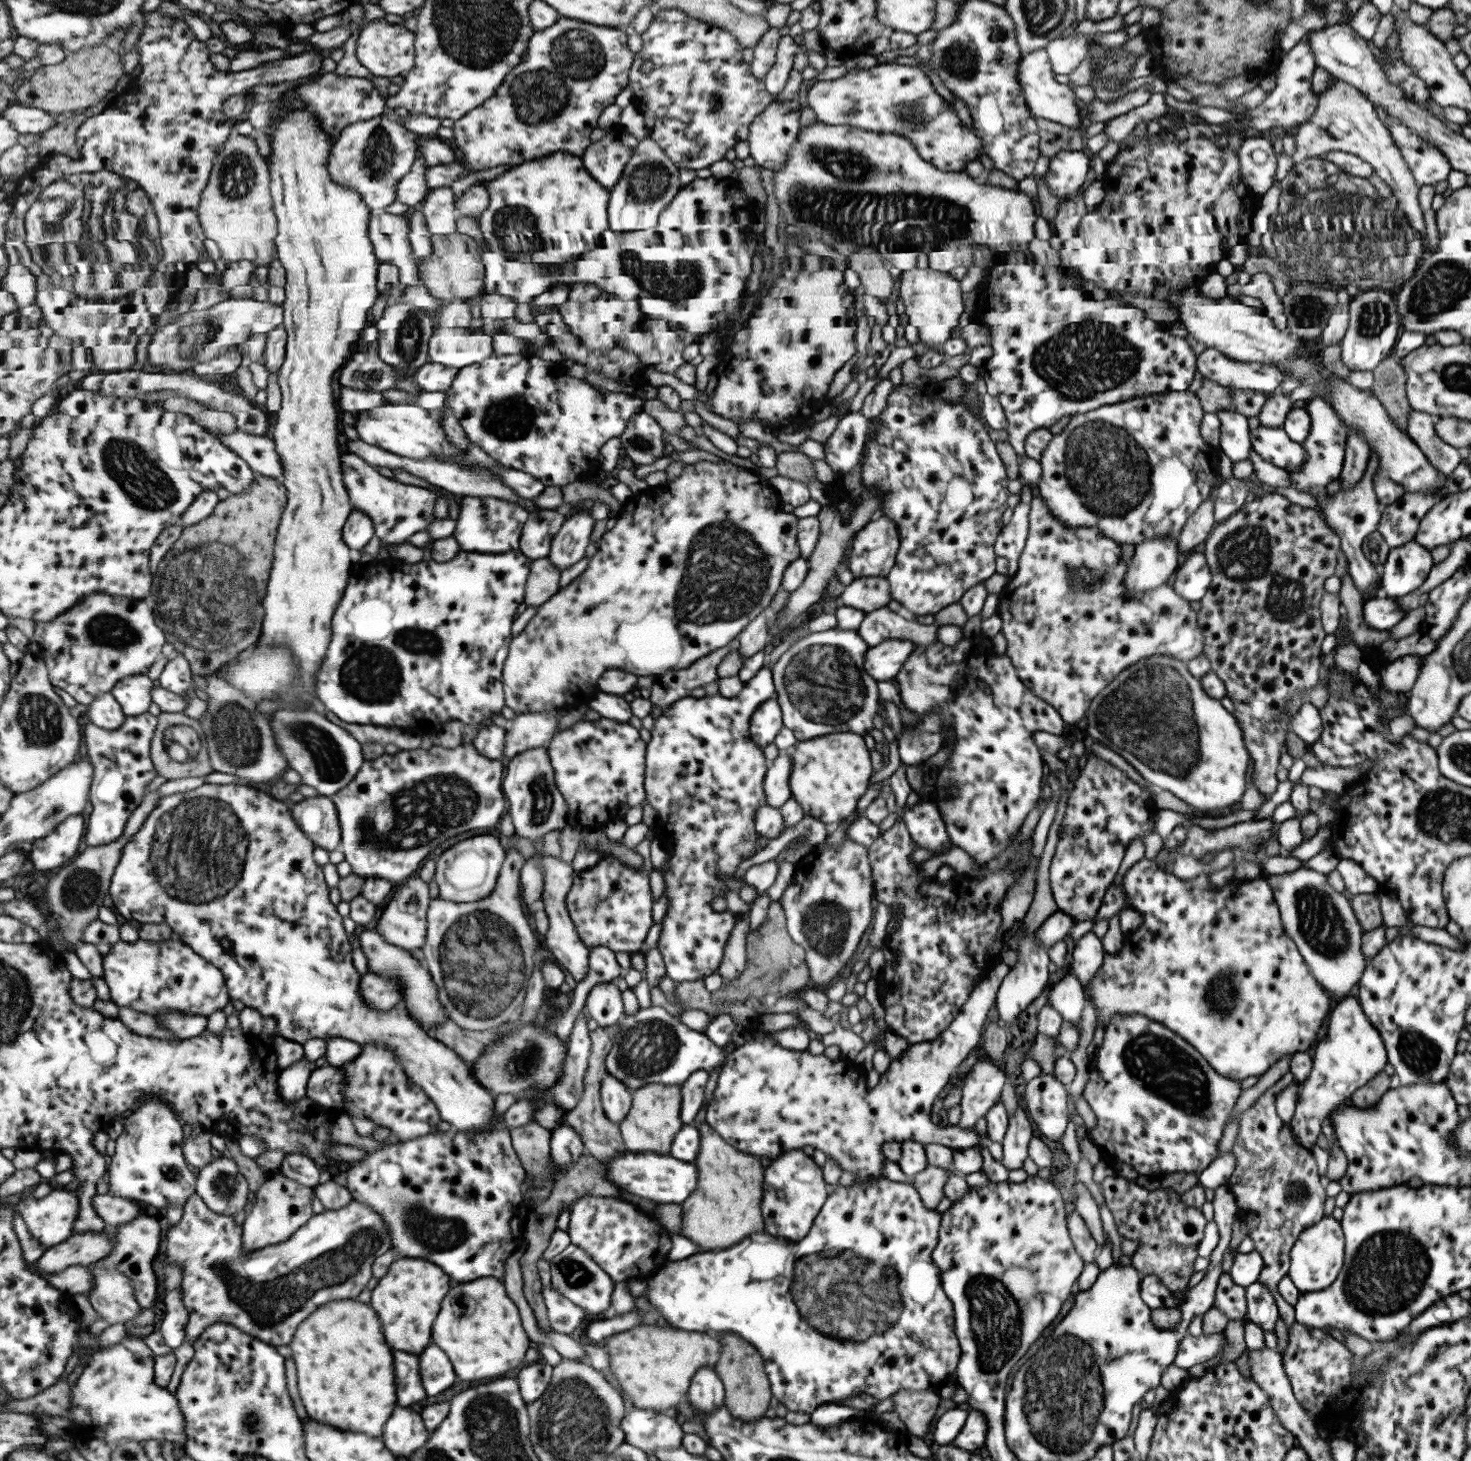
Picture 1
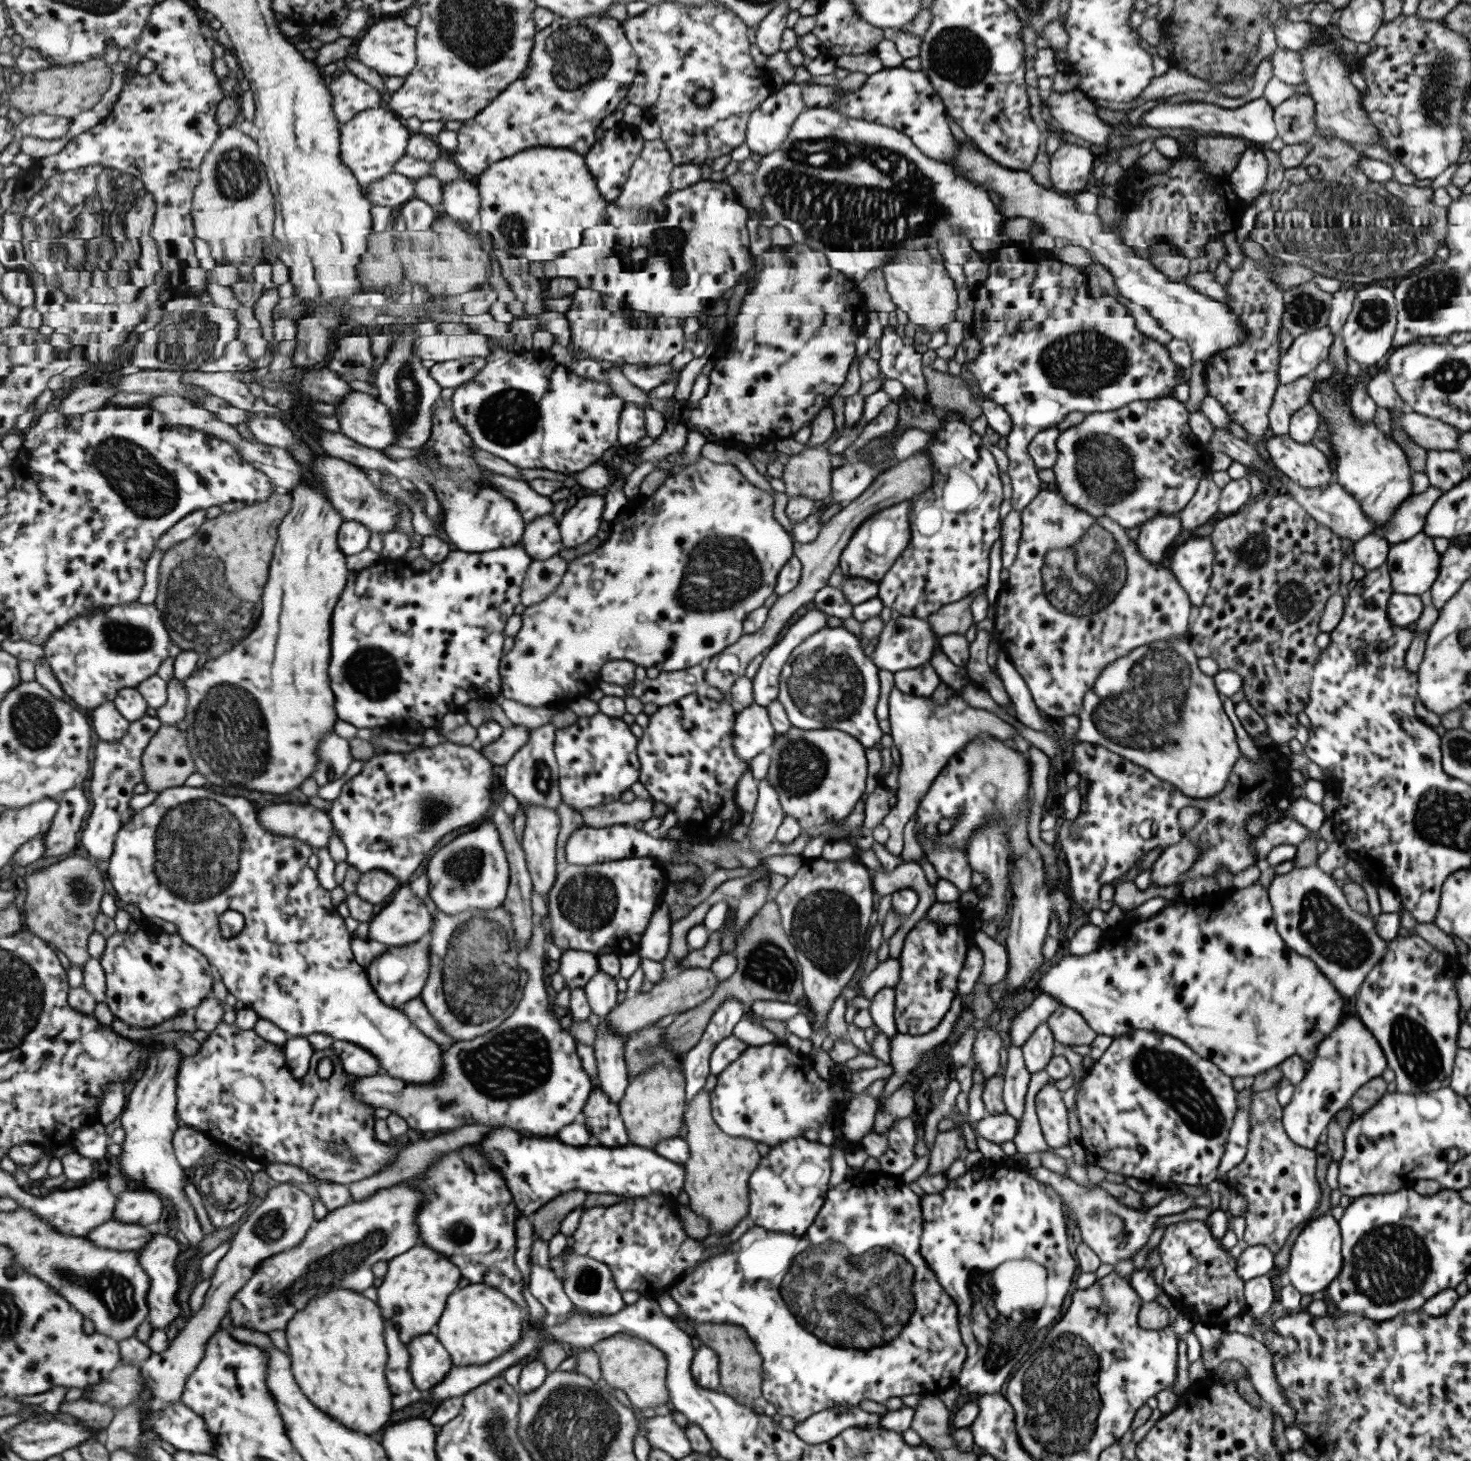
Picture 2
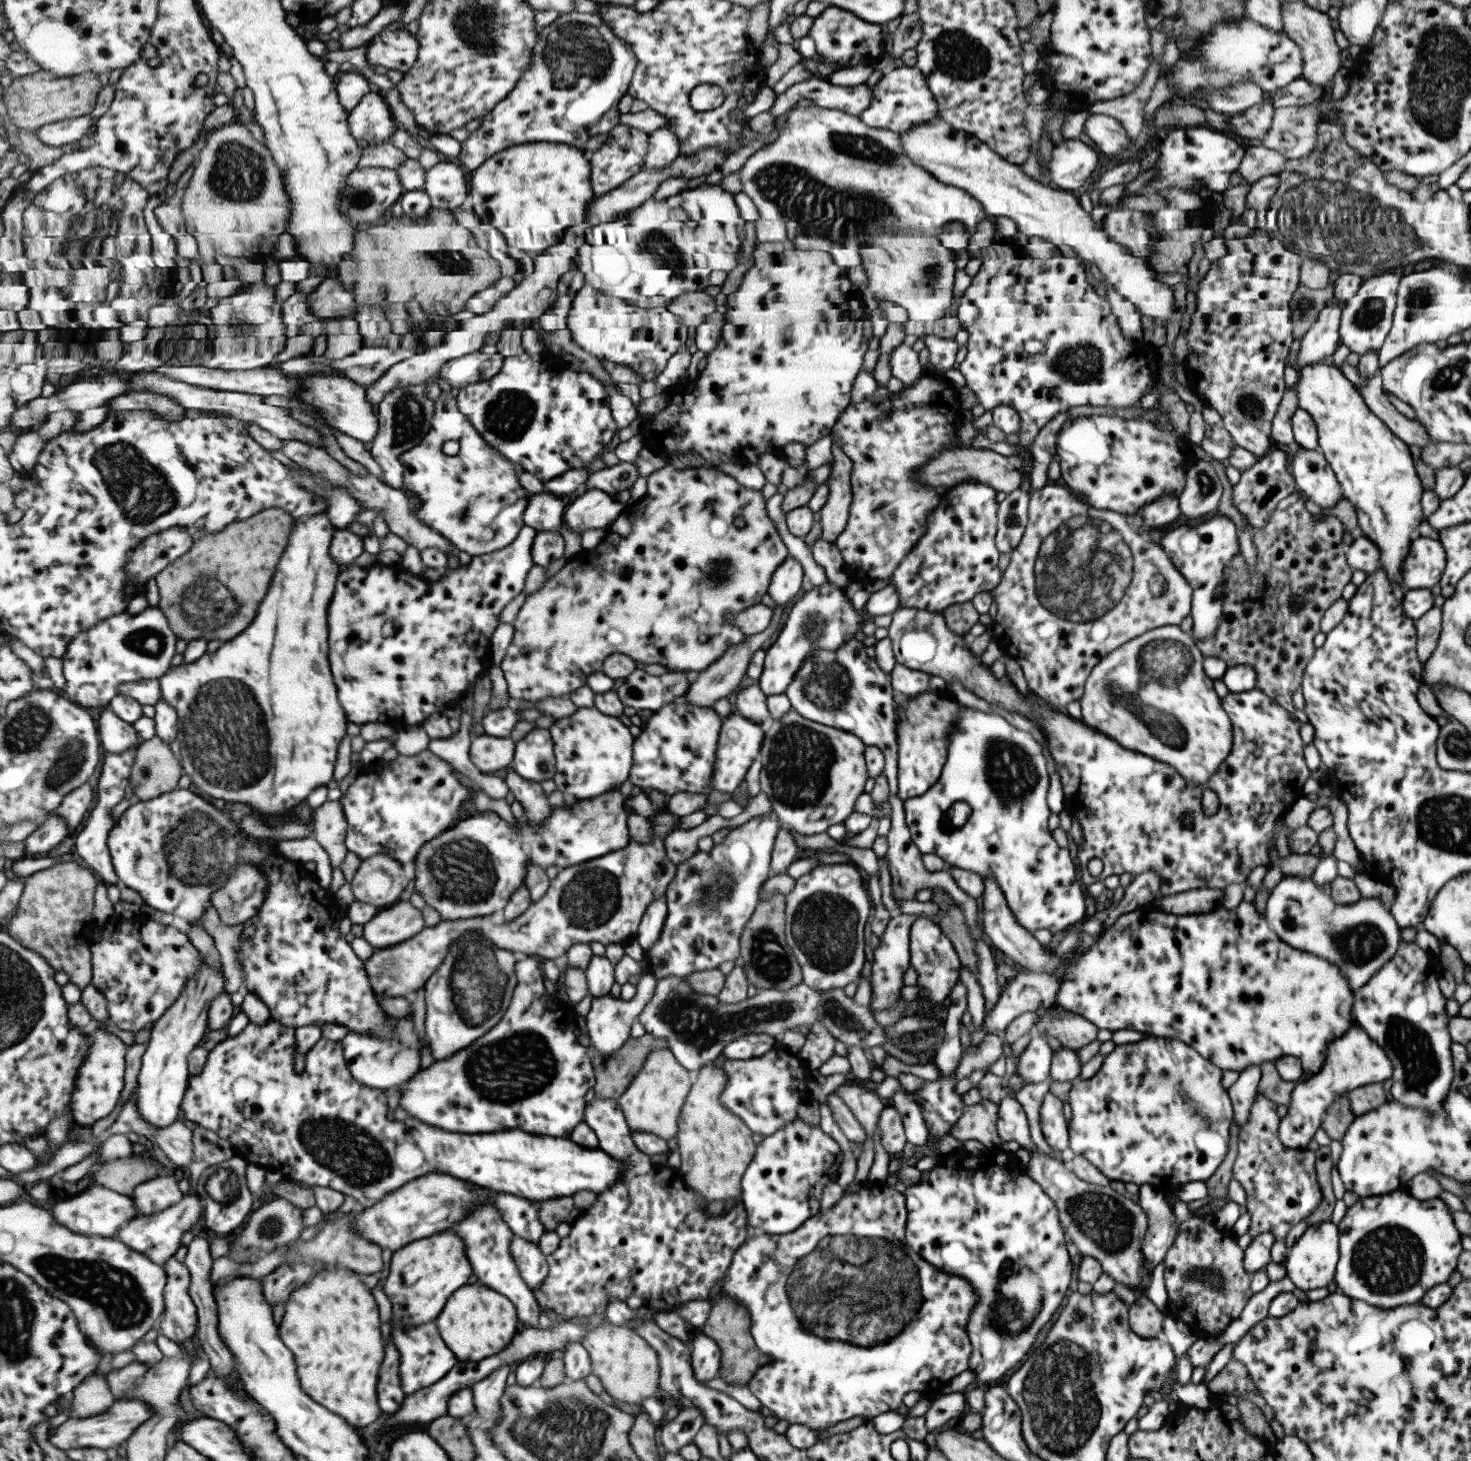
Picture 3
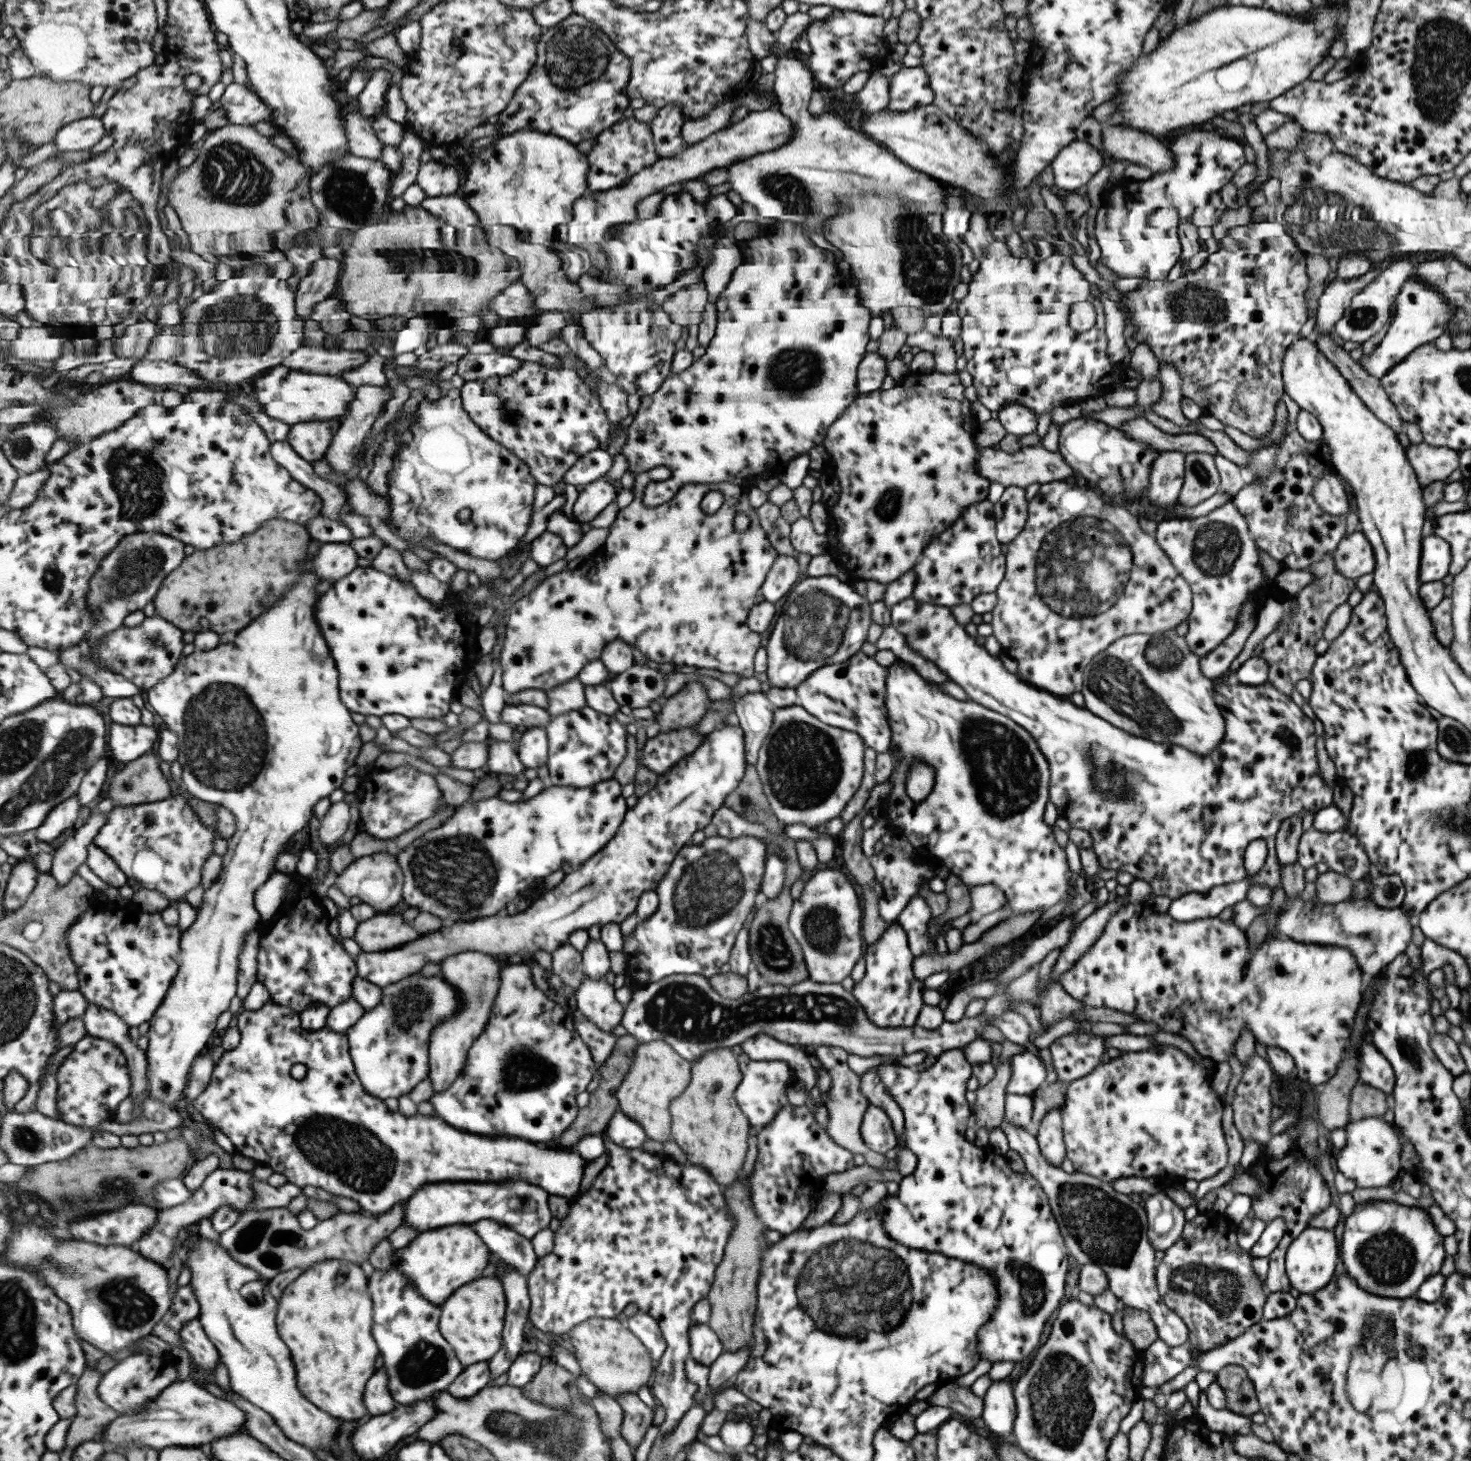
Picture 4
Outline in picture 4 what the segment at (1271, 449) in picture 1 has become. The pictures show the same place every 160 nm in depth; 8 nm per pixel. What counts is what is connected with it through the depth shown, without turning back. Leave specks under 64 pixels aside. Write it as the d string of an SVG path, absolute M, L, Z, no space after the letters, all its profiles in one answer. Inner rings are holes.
M1324 470L1312 486L1312 495L1319 508L1327 514L1346 515L1349 510L1348 493L1335 473Z

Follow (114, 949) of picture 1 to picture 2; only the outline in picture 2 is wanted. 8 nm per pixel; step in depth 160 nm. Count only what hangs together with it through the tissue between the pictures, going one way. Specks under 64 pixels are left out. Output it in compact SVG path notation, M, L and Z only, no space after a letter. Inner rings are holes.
M142 926L137 932L124 933L119 929L106 939L106 946L99 958L106 972L108 986L106 1003L111 1012L128 1026L145 1029L185 1014L191 1008L201 1007L209 995L214 994L213 964L198 948L190 945L178 932L165 933Z

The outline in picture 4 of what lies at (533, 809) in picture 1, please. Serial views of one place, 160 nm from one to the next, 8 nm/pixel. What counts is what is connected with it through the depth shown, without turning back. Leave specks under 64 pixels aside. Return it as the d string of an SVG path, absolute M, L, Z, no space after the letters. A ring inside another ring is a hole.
M530 727L522 733L517 751L527 769L536 769L549 762L549 738L545 727Z

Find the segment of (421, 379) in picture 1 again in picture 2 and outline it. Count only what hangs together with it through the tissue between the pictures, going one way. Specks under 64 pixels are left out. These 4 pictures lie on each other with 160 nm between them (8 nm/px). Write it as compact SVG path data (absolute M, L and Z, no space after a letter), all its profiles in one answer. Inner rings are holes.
M478 356L446 360L435 363L432 373L443 388L456 389L473 380L487 363L486 358Z

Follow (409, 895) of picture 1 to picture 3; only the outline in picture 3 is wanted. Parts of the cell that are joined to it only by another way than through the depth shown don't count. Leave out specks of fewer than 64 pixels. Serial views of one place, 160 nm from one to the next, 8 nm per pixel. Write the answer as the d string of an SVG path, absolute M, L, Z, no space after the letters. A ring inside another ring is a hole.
M399 900L381 909L377 916L362 925L365 940L377 950L386 949L417 936L425 928L423 912L415 908L409 900Z

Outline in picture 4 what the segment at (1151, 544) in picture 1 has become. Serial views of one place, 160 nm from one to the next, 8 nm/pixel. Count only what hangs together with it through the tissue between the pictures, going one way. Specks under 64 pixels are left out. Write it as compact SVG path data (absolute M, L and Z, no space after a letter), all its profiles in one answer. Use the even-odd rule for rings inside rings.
M1177 450L1161 451L1160 455L1151 461L1148 472L1147 497L1150 504L1157 508L1169 508L1178 500L1178 492L1184 475L1184 453Z

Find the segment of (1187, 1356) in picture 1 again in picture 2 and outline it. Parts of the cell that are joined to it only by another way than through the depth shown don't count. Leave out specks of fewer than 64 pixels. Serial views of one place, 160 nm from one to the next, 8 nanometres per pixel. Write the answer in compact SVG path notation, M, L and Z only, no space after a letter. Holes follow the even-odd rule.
M1224 1332L1214 1352L1213 1362L1215 1364L1221 1364L1221 1362L1229 1360L1238 1361L1241 1367L1248 1372L1247 1376L1255 1392L1260 1396L1261 1402L1264 1402L1271 1411L1281 1417L1285 1428L1294 1426L1294 1410L1289 1406L1282 1392L1278 1389L1274 1379L1273 1355L1267 1351L1267 1348L1249 1335L1239 1334L1238 1332Z

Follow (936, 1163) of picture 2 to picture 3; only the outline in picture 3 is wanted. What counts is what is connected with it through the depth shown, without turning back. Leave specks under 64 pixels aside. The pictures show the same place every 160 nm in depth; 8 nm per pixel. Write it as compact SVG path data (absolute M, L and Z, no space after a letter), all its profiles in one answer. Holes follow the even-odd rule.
M983 1098L973 1106L966 1106L948 1134L959 1143L977 1140L987 1150L999 1146L1002 1140L995 1128L997 1109L995 1103Z

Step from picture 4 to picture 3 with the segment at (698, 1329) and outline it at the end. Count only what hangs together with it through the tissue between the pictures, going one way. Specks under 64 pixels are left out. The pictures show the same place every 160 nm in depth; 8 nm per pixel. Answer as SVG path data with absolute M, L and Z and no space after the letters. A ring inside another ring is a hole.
M697 1330L691 1336L693 1348L693 1368L699 1381L718 1376L720 1369L720 1350L717 1343Z

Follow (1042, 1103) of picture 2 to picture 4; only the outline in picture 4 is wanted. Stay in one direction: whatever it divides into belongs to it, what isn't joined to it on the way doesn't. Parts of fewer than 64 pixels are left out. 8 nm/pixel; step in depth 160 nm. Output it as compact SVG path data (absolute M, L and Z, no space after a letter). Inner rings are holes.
M1052 1108L1043 1116L1034 1137L1045 1160L1053 1166L1059 1166L1066 1153L1062 1141L1062 1120L1059 1108Z

